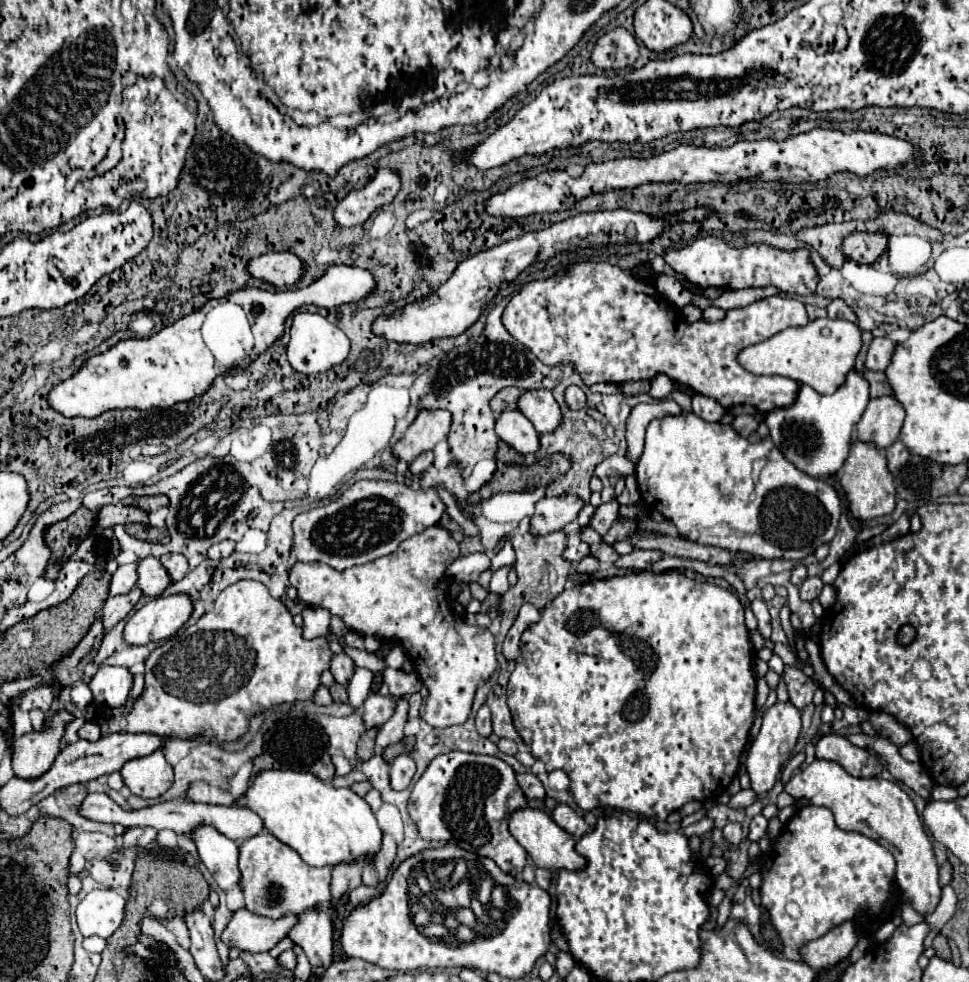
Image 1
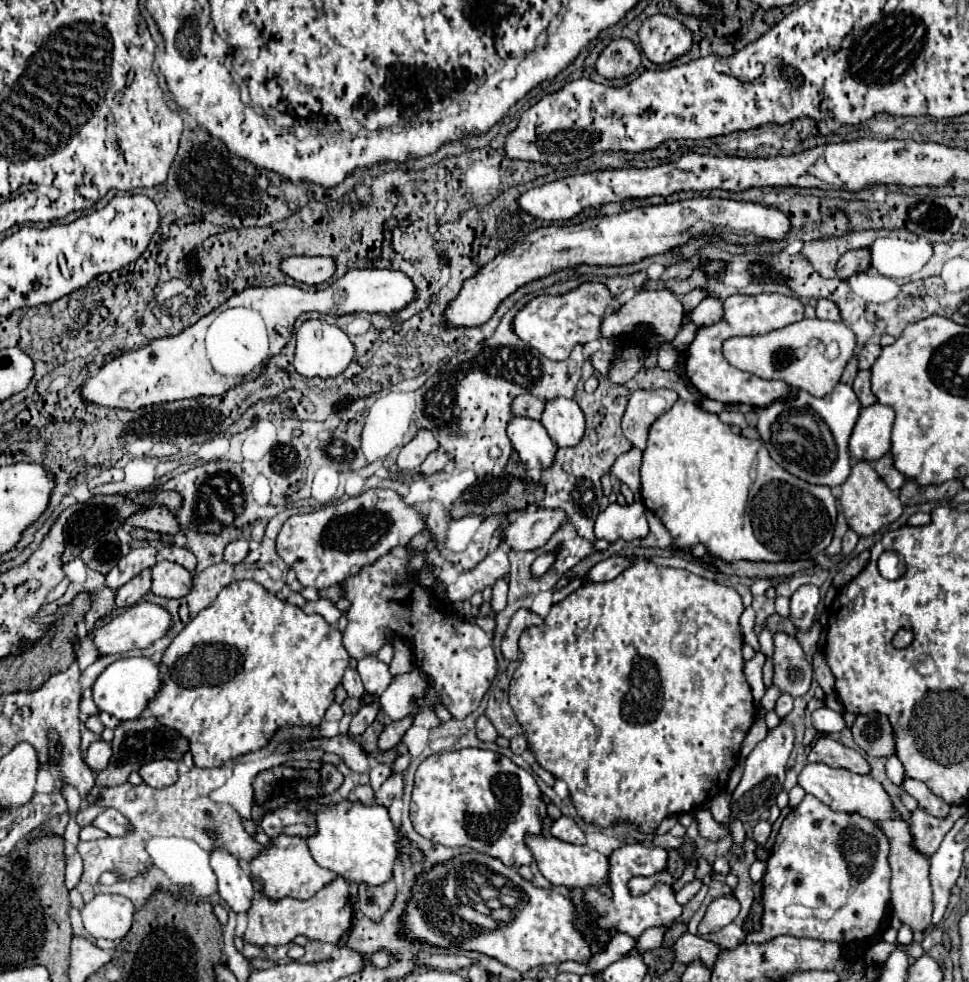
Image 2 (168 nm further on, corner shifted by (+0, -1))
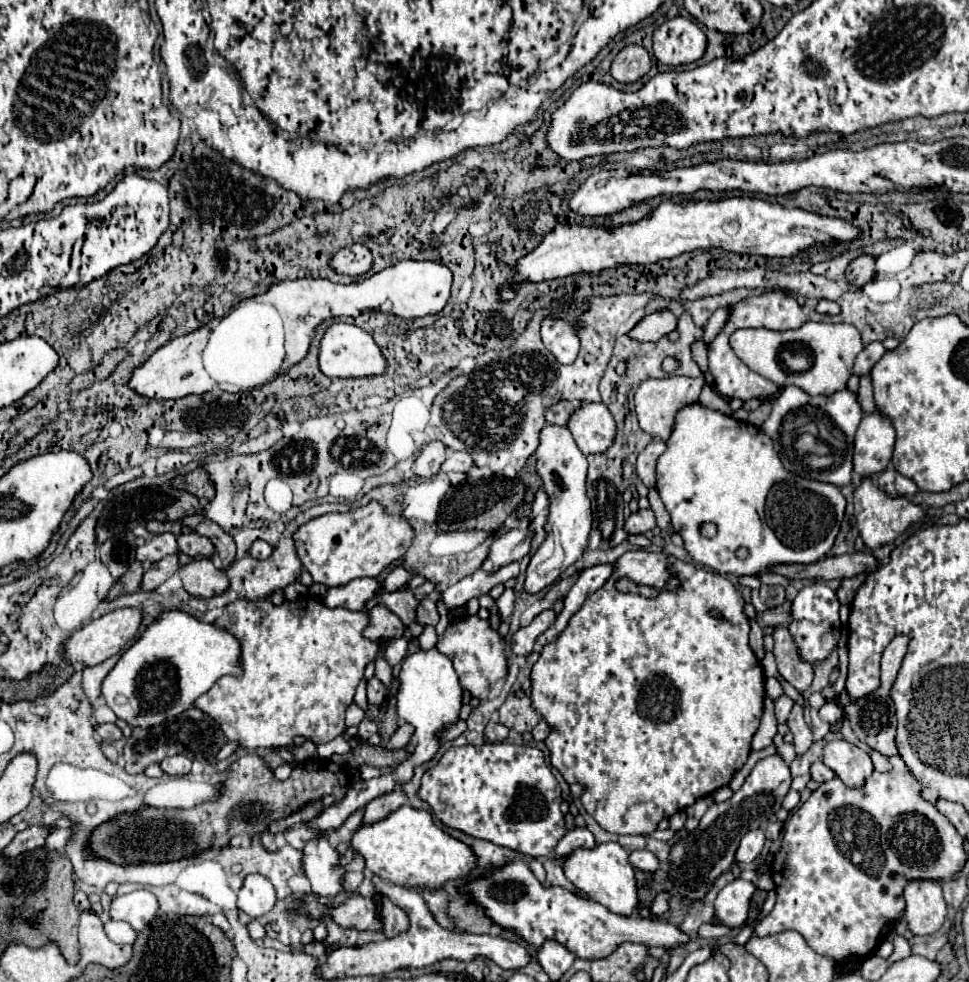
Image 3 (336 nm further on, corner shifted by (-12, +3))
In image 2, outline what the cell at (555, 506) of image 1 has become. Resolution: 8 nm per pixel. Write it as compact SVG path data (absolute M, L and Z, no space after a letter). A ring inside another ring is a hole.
M538 509L532 513L520 513L520 517L504 529L502 541L512 551L532 551L542 547L564 521L564 511Z

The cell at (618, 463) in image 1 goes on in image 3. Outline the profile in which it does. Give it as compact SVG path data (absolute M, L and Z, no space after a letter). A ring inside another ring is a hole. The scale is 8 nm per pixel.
M654 439L640 455L636 461L636 473L642 479L642 483L652 489L656 485L656 477L654 477L654 467L656 467L656 459L664 453L666 443L660 439Z

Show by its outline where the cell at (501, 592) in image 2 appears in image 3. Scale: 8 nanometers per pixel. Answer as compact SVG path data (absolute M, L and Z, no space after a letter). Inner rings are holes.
M506 589L502 593L502 597L496 601L496 605L498 605L498 611L500 611L502 619L508 619L512 615L512 611L514 611L514 591Z

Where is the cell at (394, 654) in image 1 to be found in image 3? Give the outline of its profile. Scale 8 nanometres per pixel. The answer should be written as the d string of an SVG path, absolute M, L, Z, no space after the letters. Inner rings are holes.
M406 637L394 639L394 641L386 647L386 651L384 651L384 659L386 659L390 665L398 665L398 663L402 663L402 659L406 657L406 647L408 647Z

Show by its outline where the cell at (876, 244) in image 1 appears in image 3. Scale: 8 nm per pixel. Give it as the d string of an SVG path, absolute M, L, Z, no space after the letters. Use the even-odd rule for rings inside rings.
M872 255L856 257L846 269L846 281L852 285L860 285L860 287L866 285L874 275L876 275L876 267L874 267Z

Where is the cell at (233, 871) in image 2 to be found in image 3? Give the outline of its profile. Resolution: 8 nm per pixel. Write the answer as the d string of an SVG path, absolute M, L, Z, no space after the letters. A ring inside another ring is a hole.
M246 875L238 891L238 909L252 919L268 913L276 903L276 891L262 875Z

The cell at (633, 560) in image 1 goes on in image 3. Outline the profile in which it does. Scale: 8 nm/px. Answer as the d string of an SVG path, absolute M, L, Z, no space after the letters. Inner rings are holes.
M600 563L600 565L584 569L582 575L580 575L580 579L572 585L572 589L568 591L568 595L564 597L564 611L558 615L558 621L538 637L538 643L546 645L550 641L556 641L558 635L560 635L560 631L566 627L568 619L572 617L572 613L576 613L580 609L580 605L584 603L584 599L588 595L592 595L594 591L598 591L600 587L604 587L604 583L610 579L612 571L614 571L614 565L610 565L610 563L604 563L604 565Z

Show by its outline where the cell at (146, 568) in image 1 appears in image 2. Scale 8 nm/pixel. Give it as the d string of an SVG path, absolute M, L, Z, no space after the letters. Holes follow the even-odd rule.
M160 561L152 567L152 591L160 597L180 599L192 591L192 573L178 563Z

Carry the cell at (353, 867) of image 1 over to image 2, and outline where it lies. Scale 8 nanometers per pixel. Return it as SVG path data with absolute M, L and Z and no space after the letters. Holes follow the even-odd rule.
M336 877L328 887L320 889L314 897L300 901L292 897L282 897L278 901L258 893L252 901L252 907L248 911L248 929L244 933L244 939L254 945L286 945L294 937L304 935L308 939L326 941L326 943L338 943L342 935L350 929L354 919L354 907L350 899L350 887L348 881L342 877Z

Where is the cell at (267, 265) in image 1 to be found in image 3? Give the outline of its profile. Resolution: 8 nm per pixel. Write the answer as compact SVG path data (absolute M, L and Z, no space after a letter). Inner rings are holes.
M360 243L348 245L348 247L336 251L330 257L330 267L336 273L342 273L342 275L354 275L354 277L358 277L358 275L366 273L370 269L370 265L372 265L372 255Z

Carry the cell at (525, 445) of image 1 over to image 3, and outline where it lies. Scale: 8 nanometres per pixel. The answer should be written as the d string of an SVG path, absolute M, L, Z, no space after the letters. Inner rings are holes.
M552 423L544 425L544 431L540 431L540 443L536 449L536 471L544 481L544 489L556 499L550 505L550 517L546 523L548 537L542 543L542 547L534 553L528 571L526 571L526 583L524 589L528 593L538 593L558 581L558 577L582 557L592 525L592 509L590 499L586 497L586 455L578 449L578 445L572 439L572 433L566 427L556 427Z

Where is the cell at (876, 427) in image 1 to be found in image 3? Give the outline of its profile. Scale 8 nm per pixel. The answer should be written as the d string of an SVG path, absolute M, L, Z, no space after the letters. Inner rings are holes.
M880 411L864 415L854 441L854 471L860 477L874 477L892 461L896 429Z

